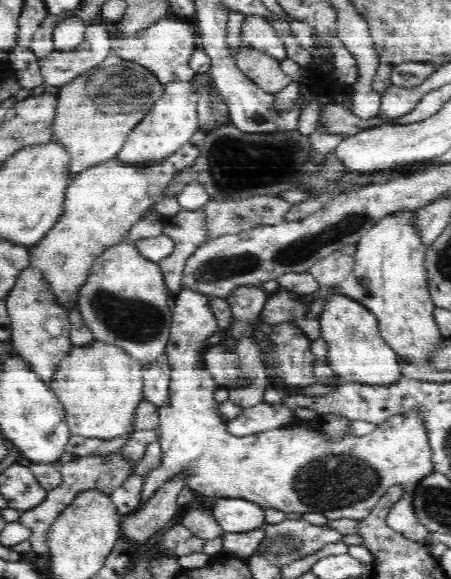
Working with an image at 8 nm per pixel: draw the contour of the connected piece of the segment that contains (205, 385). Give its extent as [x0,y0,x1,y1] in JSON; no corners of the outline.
[134,287,434,542]

